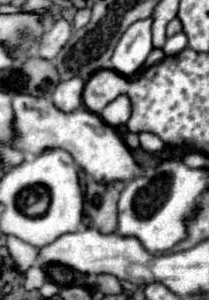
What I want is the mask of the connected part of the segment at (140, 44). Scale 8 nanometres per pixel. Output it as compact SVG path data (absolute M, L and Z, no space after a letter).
M142 19L126 29L126 33L120 37L114 55L112 55L112 69L124 77L130 77L136 73L148 53L152 51L152 31L150 31L152 19Z

